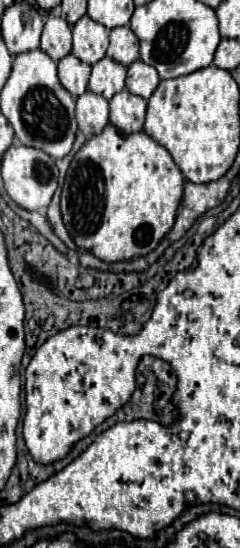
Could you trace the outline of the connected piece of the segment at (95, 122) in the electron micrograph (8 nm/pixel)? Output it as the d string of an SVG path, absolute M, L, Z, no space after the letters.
M85 92L77 98L75 118L85 138L93 138L109 124L109 102L93 92Z

